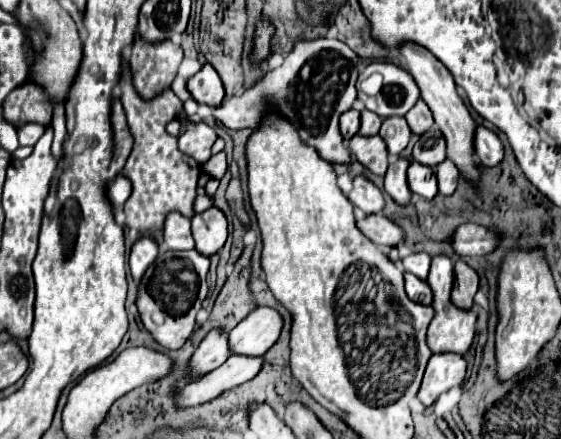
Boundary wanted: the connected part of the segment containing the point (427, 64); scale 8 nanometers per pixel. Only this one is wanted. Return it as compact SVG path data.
M401 43L399 45L399 53L405 59L405 67L407 71L413 75L423 101L427 103L427 107L433 113L435 119L435 127L443 133L445 141L447 141L447 157L461 169L461 173L467 179L479 179L479 173L475 169L475 161L473 161L473 131L475 131L475 121L471 119L467 107L463 105L461 97L455 91L455 81L453 75L447 73L447 67L443 67L443 63L439 59L435 59L435 55L431 55L431 51L427 51L425 47L419 47L417 43Z

